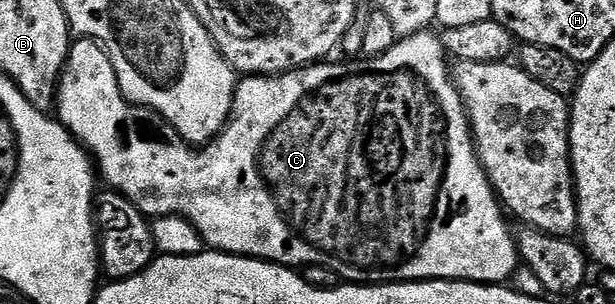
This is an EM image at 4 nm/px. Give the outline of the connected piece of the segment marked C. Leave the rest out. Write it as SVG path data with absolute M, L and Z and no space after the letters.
M426 30L417 33L415 36L405 37L396 42L391 49L381 53L379 56L355 58L350 62L343 62L347 64L320 62L310 67L296 68L294 71L287 71L280 75L248 75L246 78L240 79L235 85L235 97L233 98L233 106L231 107L231 117L228 118L223 131L220 132L214 140L210 141L206 146L200 147L198 150L188 144L182 136L179 136L175 127L173 127L160 112L155 111L154 108L145 108L128 102L123 96L121 86L117 82L117 74L113 70L113 62L102 44L98 44L96 40L84 40L79 38L72 43L71 55L67 58L67 65L63 67L63 75L59 77L57 119L64 128L68 128L69 131L71 131L72 136L74 136L93 157L93 163L97 169L98 175L101 177L102 183L103 180L107 183L104 185L106 185L108 189L120 192L122 196L126 196L129 203L133 206L137 206L143 211L143 215L148 218L182 216L184 220L190 222L190 224L199 231L203 243L208 249L216 252L230 252L233 256L254 256L256 260L267 260L270 264L286 264L288 268L294 268L296 270L304 270L311 267L311 265L325 267L335 272L336 275L339 276L340 281L350 282L352 284L409 284L412 280L469 280L473 284L494 284L499 286L504 282L510 281L520 267L521 259L519 251L516 248L516 237L513 235L513 229L511 230L510 226L507 225L508 217L501 207L499 197L495 195L495 189L491 187L491 179L488 178L487 172L479 162L479 157L475 150L475 142L471 135L471 121L467 119L467 108L463 104L459 89L455 86L453 72L449 67L449 57L447 53L443 51L442 39L440 39L436 33L434 36L433 33L434 31Z

